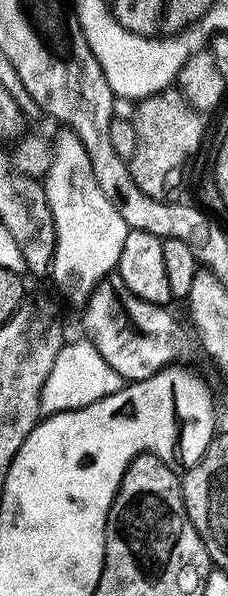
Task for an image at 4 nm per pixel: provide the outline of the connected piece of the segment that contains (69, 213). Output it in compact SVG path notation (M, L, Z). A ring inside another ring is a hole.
M64 127L57 132L53 139L54 163L44 182L57 233L51 279L81 309L98 286L118 270L130 228L100 186L82 140Z

